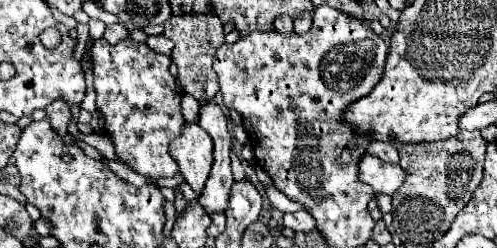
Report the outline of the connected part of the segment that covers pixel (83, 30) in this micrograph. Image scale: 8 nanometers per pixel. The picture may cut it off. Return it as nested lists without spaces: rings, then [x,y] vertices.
[[[77,24],[77,45],[74,51],[74,57],[81,60],[85,51],[86,42],[89,37],[89,27],[87,24]]]

